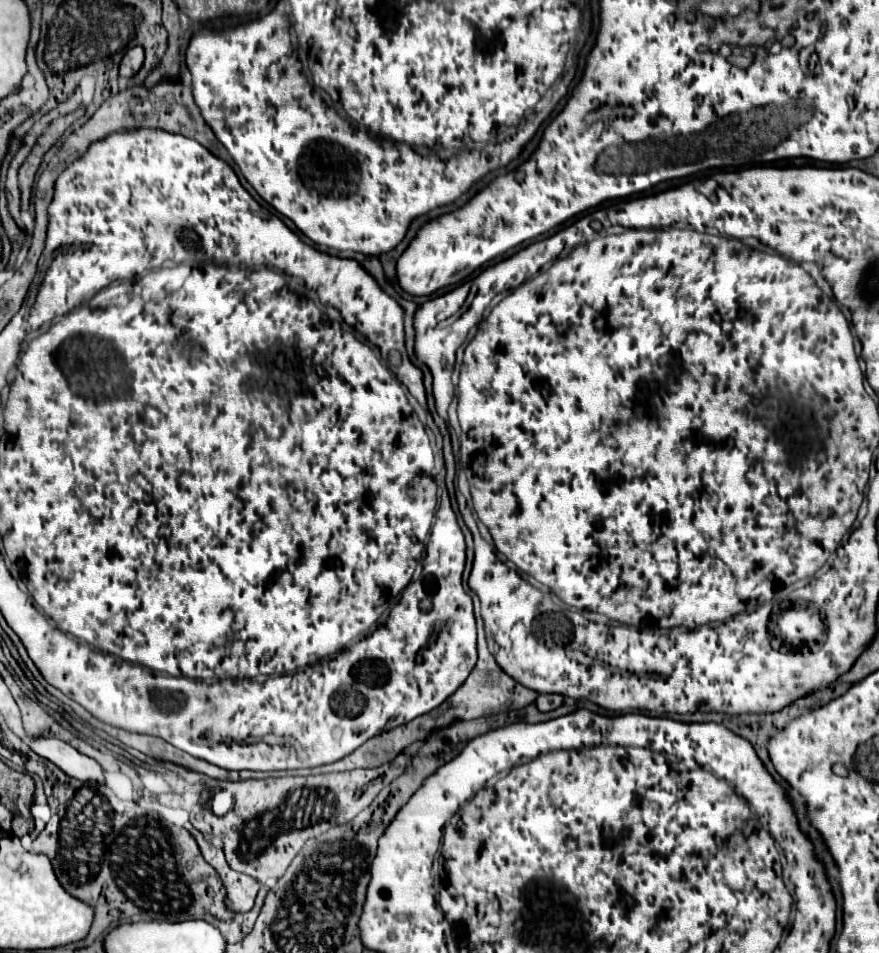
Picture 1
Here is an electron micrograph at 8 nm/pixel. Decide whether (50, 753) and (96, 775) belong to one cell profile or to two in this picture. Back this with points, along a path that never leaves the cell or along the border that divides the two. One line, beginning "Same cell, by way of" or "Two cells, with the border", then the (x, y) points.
Same cell, by way of (73, 763)

